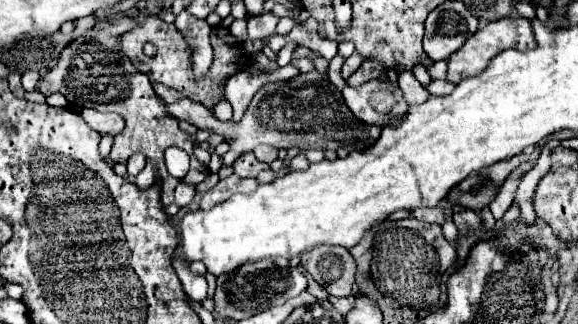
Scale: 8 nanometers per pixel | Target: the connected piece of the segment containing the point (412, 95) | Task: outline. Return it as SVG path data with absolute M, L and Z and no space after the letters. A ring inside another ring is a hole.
M411 72L399 74L399 88L401 88L407 104L421 104L429 98L429 92L417 82L417 78Z

